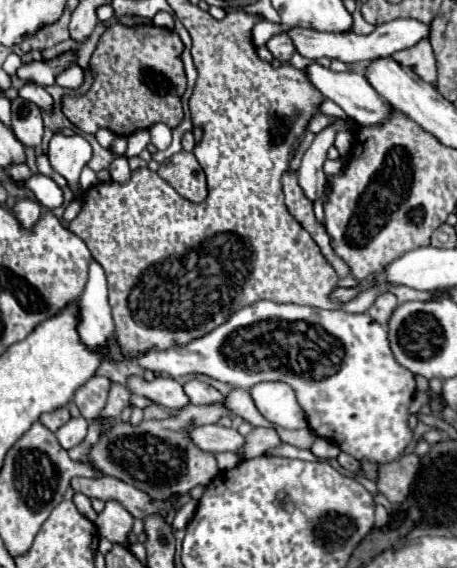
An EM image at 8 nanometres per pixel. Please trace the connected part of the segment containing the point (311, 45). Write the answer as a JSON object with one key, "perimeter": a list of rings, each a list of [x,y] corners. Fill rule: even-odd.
{"perimeter":[[[399,18],[399,20],[391,20],[391,22],[375,26],[375,30],[367,36],[351,32],[351,30],[349,32],[317,32],[317,30],[307,30],[307,28],[293,28],[287,34],[291,36],[297,52],[305,58],[319,60],[319,58],[327,56],[327,58],[335,58],[335,60],[341,60],[345,64],[351,64],[351,62],[365,62],[365,60],[369,62],[373,58],[391,56],[397,50],[411,48],[421,38],[429,36],[429,26],[425,26],[413,18],[405,18],[405,20]]]}

